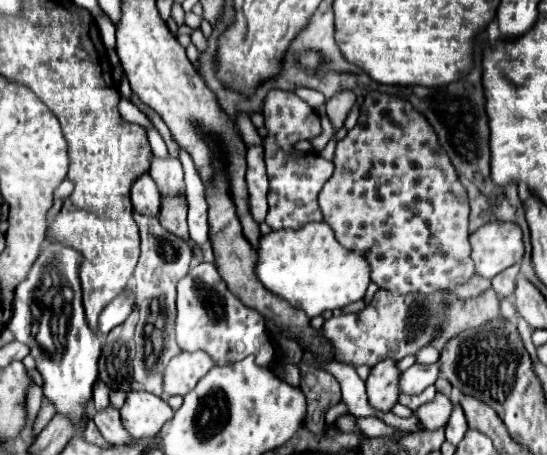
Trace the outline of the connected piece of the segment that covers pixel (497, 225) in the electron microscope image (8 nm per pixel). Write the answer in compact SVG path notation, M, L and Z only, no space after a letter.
M488 222L470 236L470 244L476 272L488 280L524 256L522 230L514 222Z

